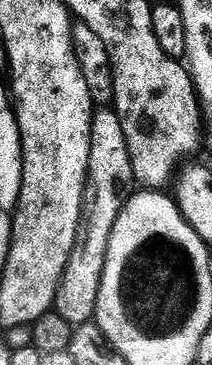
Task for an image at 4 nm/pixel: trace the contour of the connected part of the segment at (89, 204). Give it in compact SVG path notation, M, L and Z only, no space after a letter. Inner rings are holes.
M113 108L101 110L92 115L89 128L89 173L85 179L83 199L83 221L79 227L79 237L69 253L65 274L57 285L55 312L67 320L74 328L94 321L97 313L97 297L101 287L101 277L105 267L107 248L115 220L131 197L129 185L134 185L133 161L125 143L122 119L117 119L118 111Z

